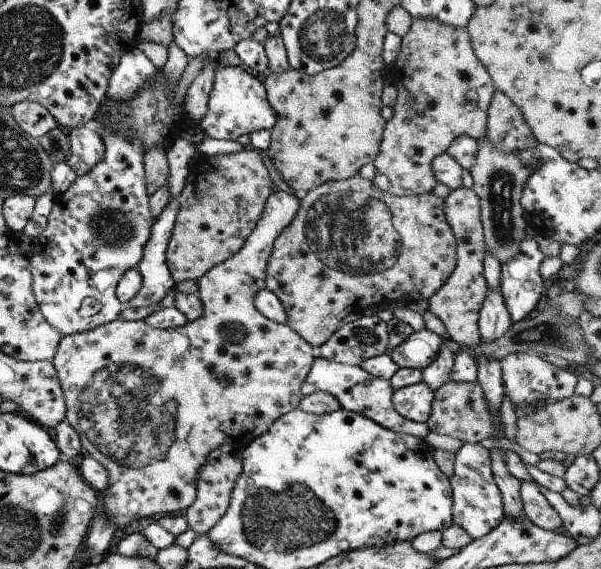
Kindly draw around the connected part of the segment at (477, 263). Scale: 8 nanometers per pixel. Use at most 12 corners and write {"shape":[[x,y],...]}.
{"shape":[[450,190],[452,273],[427,300],[455,348],[479,342],[487,294],[479,199]]}

